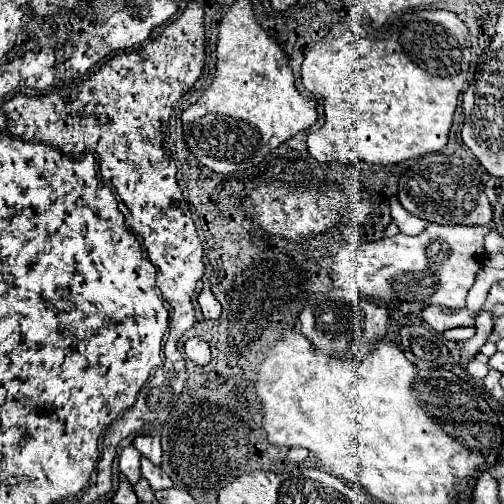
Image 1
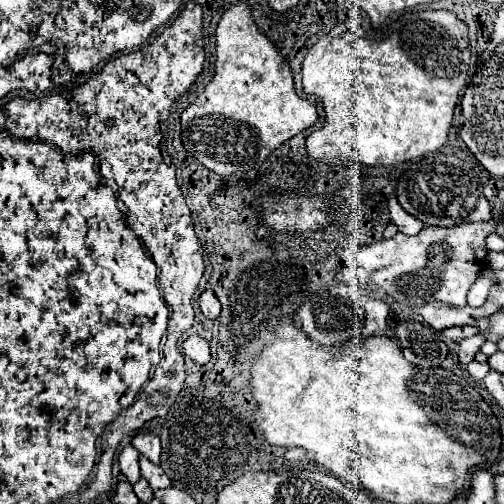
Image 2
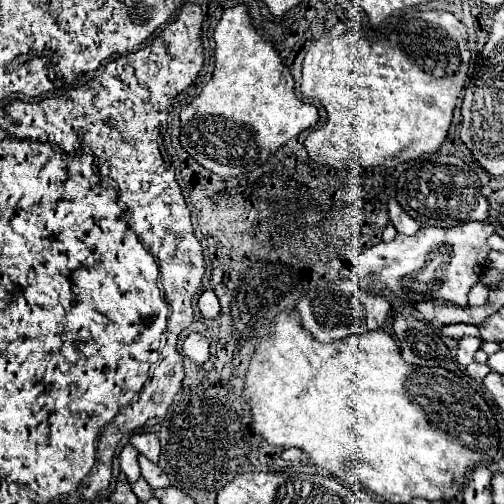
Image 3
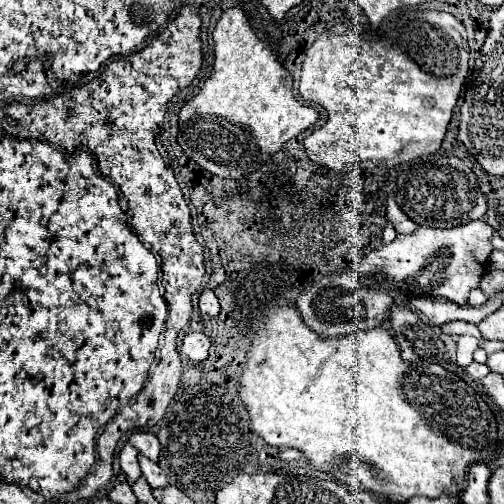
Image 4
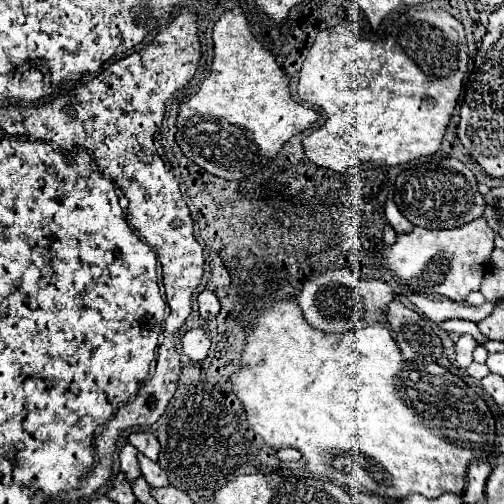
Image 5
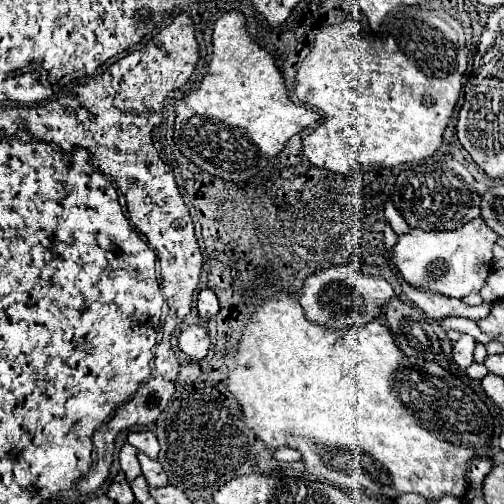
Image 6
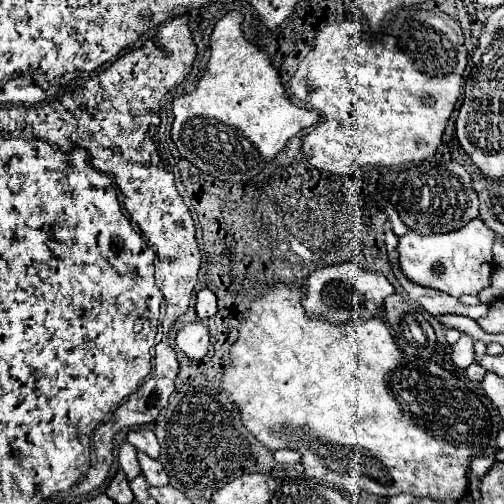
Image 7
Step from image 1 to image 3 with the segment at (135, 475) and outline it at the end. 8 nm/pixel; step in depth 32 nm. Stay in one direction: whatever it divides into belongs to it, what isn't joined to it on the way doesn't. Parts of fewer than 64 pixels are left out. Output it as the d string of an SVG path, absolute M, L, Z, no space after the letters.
M128 444L128 446L124 446L124 450L120 452L118 460L120 460L120 468L122 468L122 472L126 474L128 482L130 482L130 484L134 484L134 482L140 478L138 450L136 450L134 446L130 446L130 444Z

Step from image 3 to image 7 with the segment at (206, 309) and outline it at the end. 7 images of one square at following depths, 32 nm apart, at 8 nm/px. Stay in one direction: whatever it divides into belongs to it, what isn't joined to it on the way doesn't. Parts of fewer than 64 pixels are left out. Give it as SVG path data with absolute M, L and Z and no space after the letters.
M208 288L200 290L196 296L196 314L200 320L208 320L210 316L214 316L218 312L218 300L216 294Z

